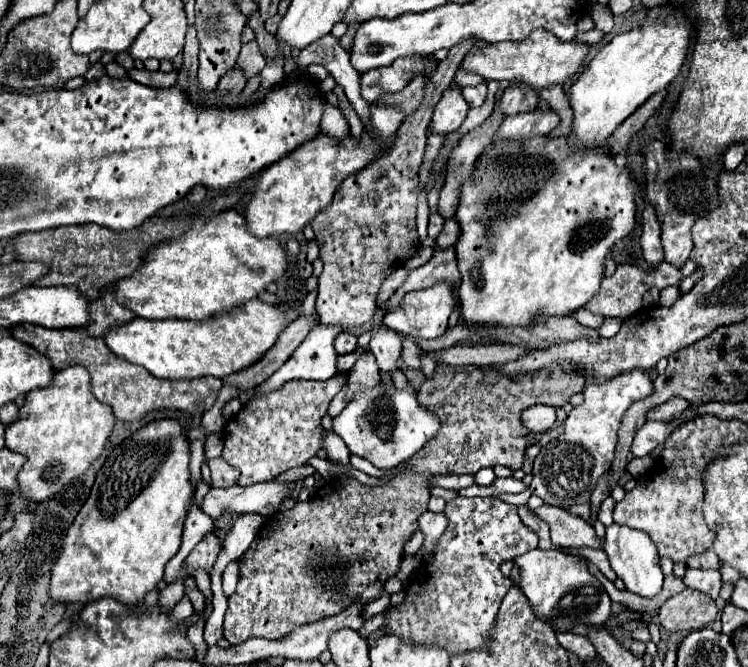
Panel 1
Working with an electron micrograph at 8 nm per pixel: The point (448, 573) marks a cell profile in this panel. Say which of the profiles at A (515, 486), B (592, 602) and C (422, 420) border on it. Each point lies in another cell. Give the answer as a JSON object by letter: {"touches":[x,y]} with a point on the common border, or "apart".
{"A":{"touches":[477,496]},"B":{"touches":[525,552]},"C":"apart"}

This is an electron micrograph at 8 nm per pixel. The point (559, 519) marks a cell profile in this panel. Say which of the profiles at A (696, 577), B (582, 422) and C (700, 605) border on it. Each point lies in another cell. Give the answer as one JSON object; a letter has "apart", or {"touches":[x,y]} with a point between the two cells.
{"A":"apart","B":{"touches":[555,505]},"C":"apart"}

